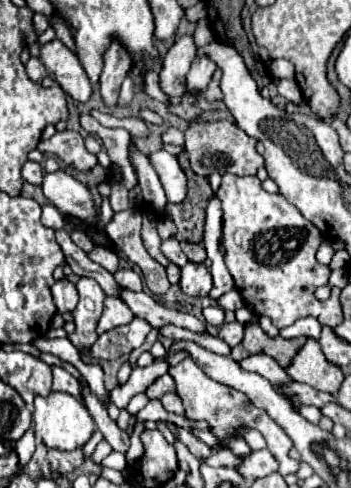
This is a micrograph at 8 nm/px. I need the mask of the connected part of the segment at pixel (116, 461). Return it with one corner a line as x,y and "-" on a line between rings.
110,454
103,459
101,465
115,470
123,470
127,466
124,454

